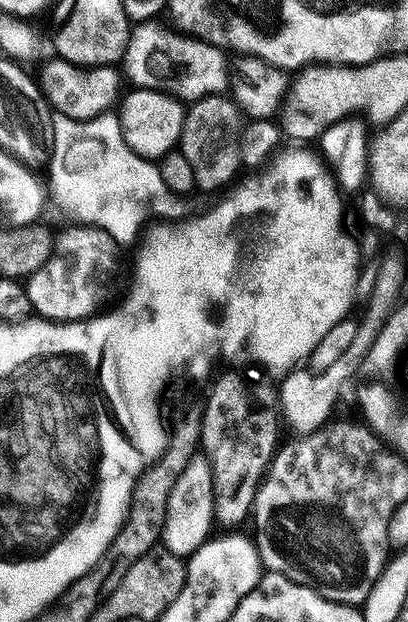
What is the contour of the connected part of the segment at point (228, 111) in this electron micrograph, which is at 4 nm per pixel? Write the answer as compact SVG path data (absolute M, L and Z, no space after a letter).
M224 94L204 96L187 105L178 150L194 169L196 188L199 191L216 192L219 188L227 189L237 179L235 176L242 172L240 155L245 123L246 117L241 112L240 105Z

